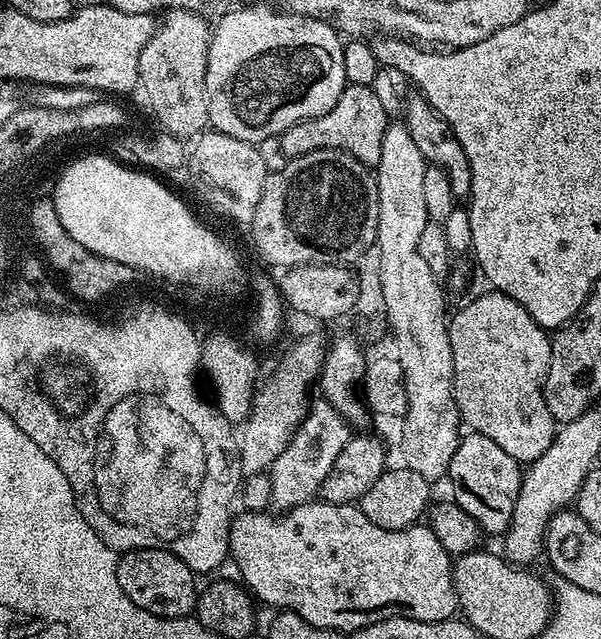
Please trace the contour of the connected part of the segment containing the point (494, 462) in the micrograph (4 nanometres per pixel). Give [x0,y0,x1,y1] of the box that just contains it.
[448,432,523,537]

